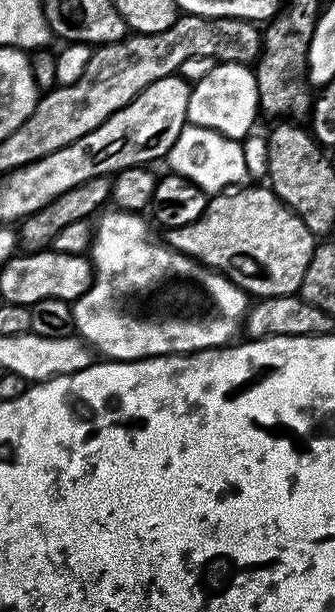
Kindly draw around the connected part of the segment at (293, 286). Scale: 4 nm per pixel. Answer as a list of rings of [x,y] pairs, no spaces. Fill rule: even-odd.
[[[260,184],[253,186],[256,186],[253,190],[240,188],[235,192],[220,192],[209,197],[206,212],[198,220],[194,220],[194,224],[167,231],[167,245],[179,254],[193,258],[201,266],[229,278],[238,289],[257,299],[268,298],[268,266],[282,268],[286,274],[286,286],[290,288],[290,294],[296,294],[302,284],[302,276],[306,276],[312,253],[316,251],[317,235],[312,234],[310,228],[306,228],[304,221],[272,189]]]

